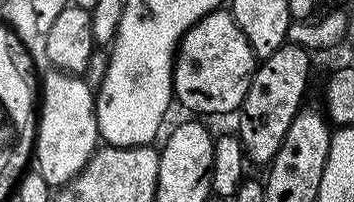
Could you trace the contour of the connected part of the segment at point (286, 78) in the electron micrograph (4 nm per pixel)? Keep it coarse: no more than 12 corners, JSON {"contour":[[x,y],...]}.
{"contour":[[286,42],[256,66],[237,131],[248,164],[277,157],[304,106],[312,52]]}

